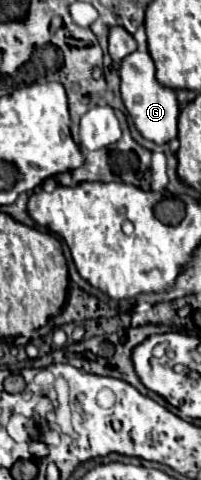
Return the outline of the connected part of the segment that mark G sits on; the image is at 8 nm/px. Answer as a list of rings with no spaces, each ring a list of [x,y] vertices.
[[[134,50],[132,54],[128,54],[128,58],[120,62],[120,78],[122,78],[122,102],[130,112],[140,134],[146,140],[152,140],[154,144],[164,144],[174,140],[178,136],[180,106],[174,90],[162,86],[156,80],[156,66],[152,56],[142,50]]]

